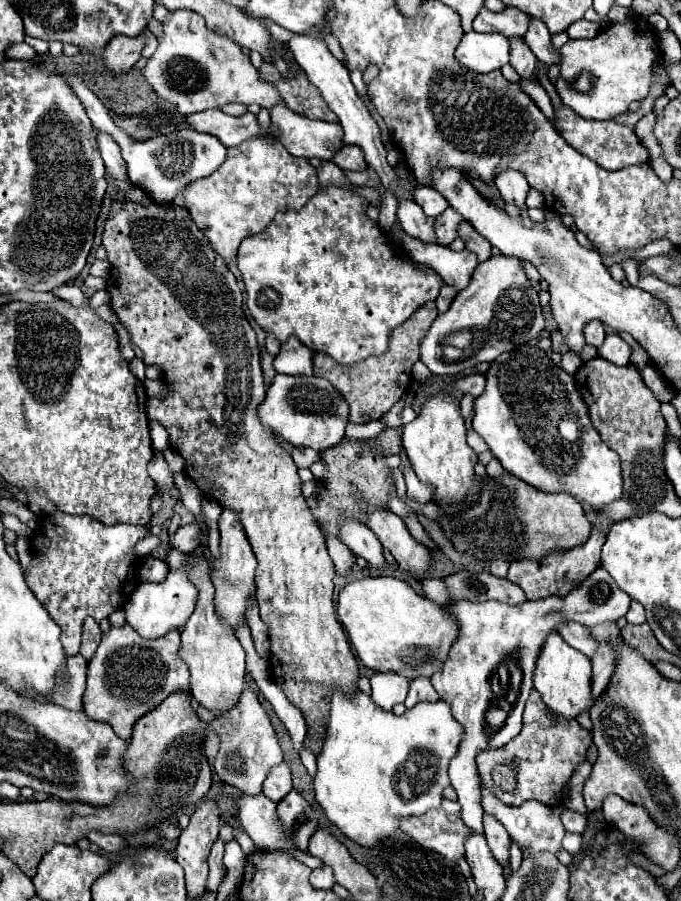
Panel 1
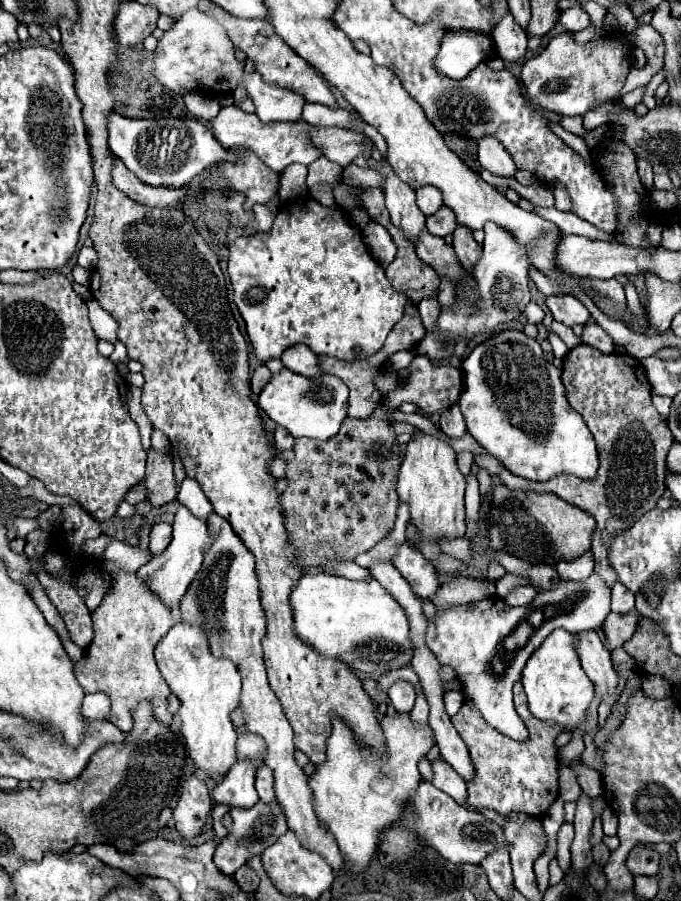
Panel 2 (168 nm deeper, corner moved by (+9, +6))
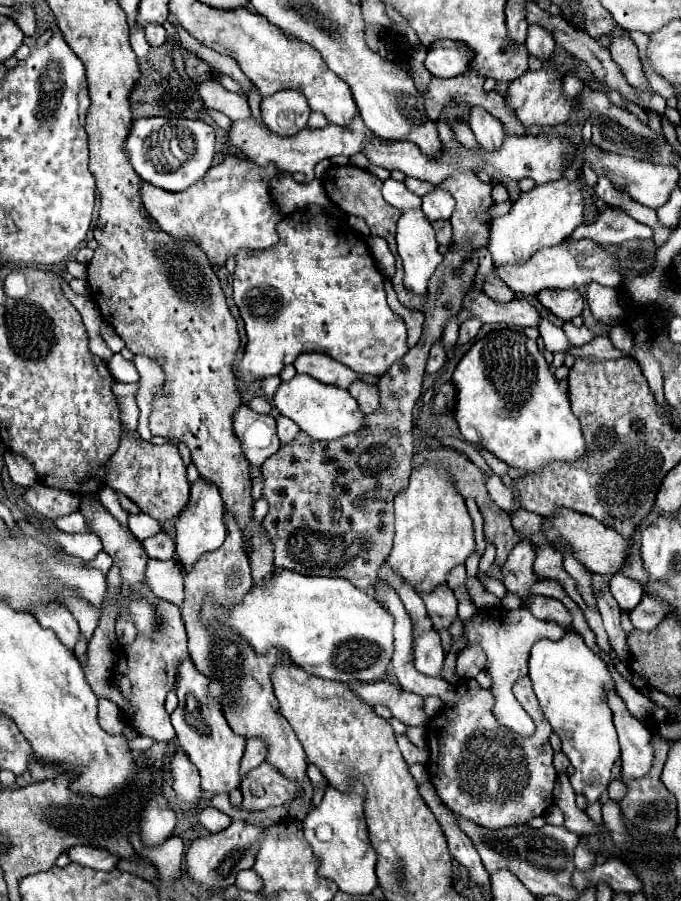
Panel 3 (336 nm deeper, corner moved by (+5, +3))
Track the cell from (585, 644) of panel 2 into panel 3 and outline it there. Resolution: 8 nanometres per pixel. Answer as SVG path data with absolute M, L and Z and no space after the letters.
M618 691L606 693L608 707L614 715L614 725L618 731L618 741L622 749L622 777L644 777L652 767L652 745L648 727L638 721L628 709Z

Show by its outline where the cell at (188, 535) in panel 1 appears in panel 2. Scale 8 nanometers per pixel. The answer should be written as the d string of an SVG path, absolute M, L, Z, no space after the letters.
M154 524L150 532L150 552L156 556L166 550L172 540L172 526L170 524Z

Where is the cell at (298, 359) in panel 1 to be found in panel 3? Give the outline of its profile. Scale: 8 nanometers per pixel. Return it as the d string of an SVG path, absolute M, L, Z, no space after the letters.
M302 353L296 357L294 367L298 373L306 373L314 379L318 379L320 383L330 383L330 385L338 385L338 387L348 387L352 381L358 379L373 385L377 385L379 378L371 375L363 375L350 371L346 365L334 361L332 357L324 355L324 353Z

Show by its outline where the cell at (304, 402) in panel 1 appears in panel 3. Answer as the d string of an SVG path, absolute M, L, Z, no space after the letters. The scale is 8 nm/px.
M296 375L292 381L286 381L278 387L272 405L280 411L280 415L286 415L292 419L300 431L304 431L314 441L332 441L346 433L352 433L360 429L364 415L358 409L356 399L348 393L348 389L336 387L336 385L324 385L308 375Z

